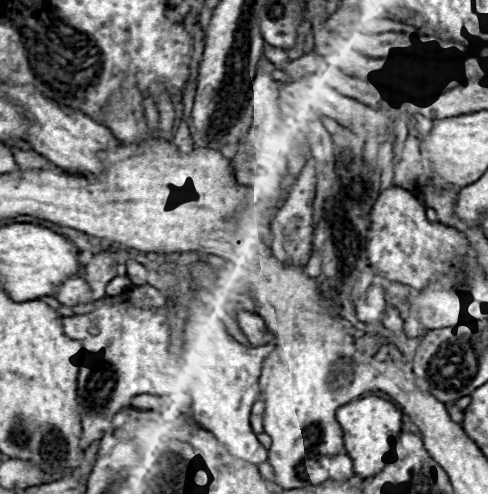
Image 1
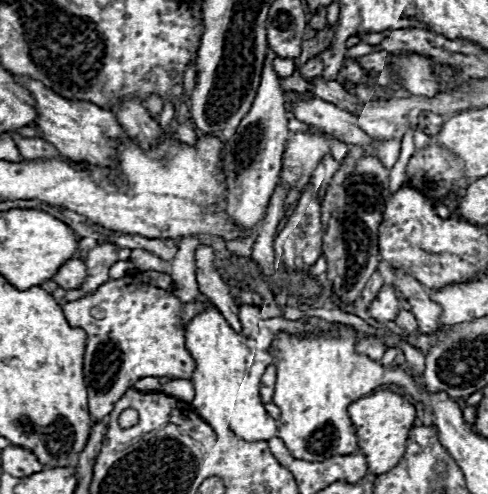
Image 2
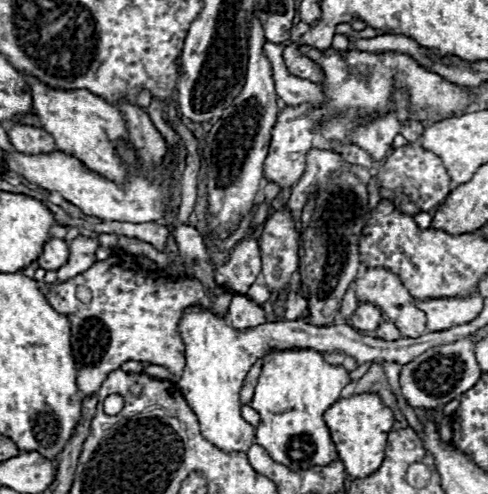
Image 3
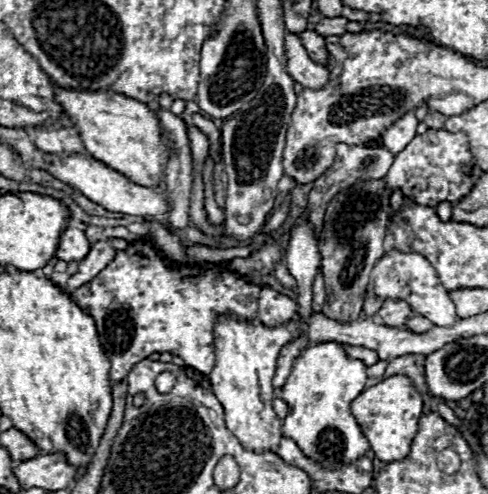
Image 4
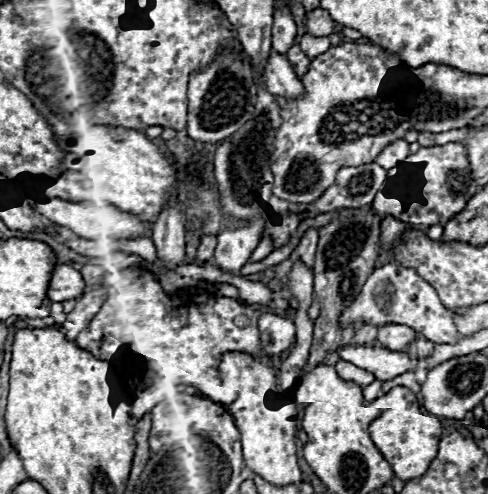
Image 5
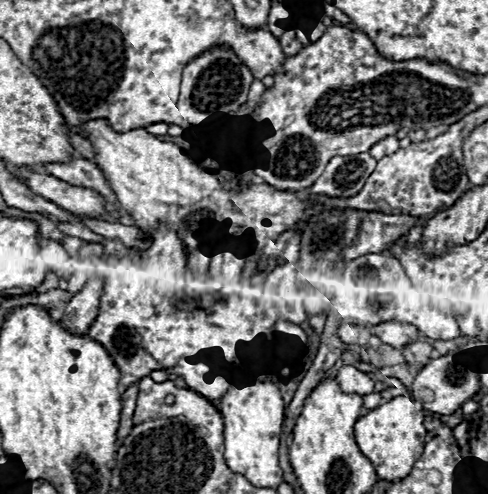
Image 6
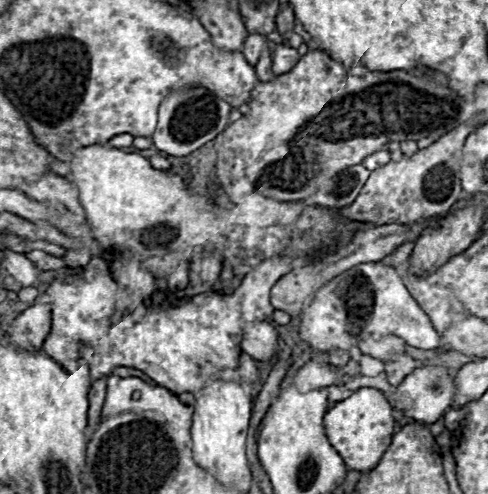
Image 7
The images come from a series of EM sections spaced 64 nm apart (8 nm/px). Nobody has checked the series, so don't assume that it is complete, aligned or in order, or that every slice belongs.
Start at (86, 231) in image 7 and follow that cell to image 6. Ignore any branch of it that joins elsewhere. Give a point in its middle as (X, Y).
(83, 173)

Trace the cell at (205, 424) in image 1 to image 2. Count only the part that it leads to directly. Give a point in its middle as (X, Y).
(229, 371)

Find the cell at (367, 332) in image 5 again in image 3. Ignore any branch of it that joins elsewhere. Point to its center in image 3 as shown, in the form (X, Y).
(350, 304)

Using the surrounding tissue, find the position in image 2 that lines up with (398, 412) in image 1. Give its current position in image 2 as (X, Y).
(411, 408)

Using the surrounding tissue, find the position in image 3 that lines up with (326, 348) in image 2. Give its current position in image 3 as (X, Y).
(304, 354)

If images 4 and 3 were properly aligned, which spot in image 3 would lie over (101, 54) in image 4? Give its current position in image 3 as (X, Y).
(82, 59)

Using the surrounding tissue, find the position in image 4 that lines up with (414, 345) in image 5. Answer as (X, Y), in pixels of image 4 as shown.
(416, 330)

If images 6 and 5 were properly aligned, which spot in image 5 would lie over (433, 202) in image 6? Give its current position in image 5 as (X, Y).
(446, 209)

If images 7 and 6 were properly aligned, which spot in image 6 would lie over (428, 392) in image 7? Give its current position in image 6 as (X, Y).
(447, 383)

